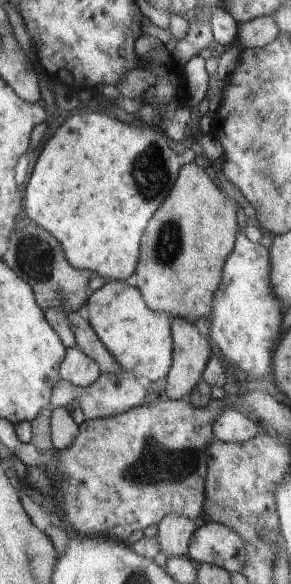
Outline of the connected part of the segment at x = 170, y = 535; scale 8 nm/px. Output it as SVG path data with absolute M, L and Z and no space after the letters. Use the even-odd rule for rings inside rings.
M167 515L156 525L156 539L159 548L167 558L188 558L191 539L199 523L193 522L184 516Z

